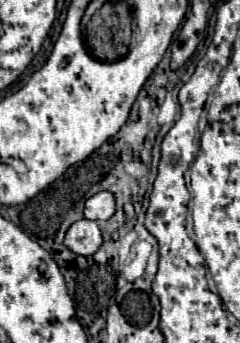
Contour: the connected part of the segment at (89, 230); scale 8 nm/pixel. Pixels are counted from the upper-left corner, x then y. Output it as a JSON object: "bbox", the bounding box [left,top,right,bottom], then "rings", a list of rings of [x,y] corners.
{"bbox":[64,218,102,256],"rings":[[[82,218],[68,228],[64,244],[80,256],[92,256],[102,246],[102,232],[96,222]]]}

